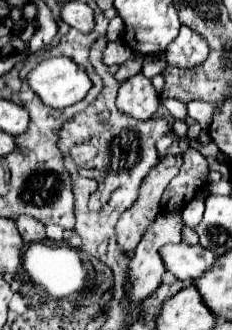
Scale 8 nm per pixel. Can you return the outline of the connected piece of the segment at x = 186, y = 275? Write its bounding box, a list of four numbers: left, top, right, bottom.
[159,245,215,281]

